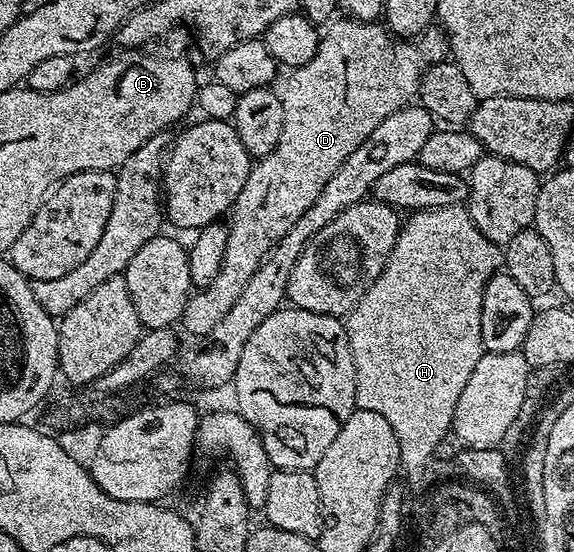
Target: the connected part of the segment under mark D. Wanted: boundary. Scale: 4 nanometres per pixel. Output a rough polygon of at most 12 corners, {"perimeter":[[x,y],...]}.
{"perimeter":[[341,17],[292,68],[283,134],[227,219],[182,332],[212,336],[335,169],[446,62]]}

